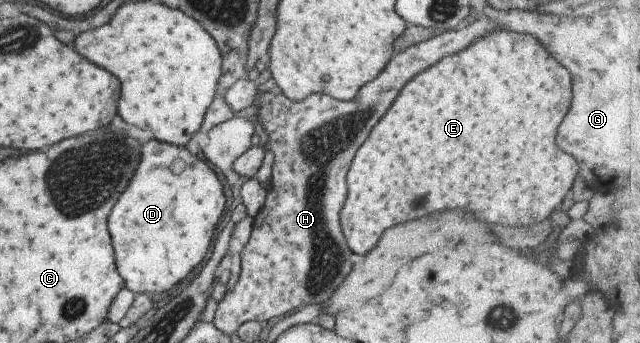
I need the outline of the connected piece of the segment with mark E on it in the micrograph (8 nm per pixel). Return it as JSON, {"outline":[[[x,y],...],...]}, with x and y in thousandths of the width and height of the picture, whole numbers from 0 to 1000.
{"outline":[[[788,85],[759,93],[734,122],[728,143],[692,166],[675,195],[652,213],[631,245],[616,286],[616,300],[609,306],[609,318],[578,379],[548,464],[539,522],[544,574],[530,615],[530,647],[544,726],[550,738],[573,741],[591,708],[597,673],[606,662],[641,644],[641,638],[653,638],[681,615],[694,615],[694,609],[731,609],[747,638],[781,650],[781,656],[828,656],[861,633],[866,609],[873,603],[878,574],[884,569],[884,557],[891,551],[903,499],[900,469],[881,440],[875,440],[866,417],[869,370],[884,335],[888,312],[891,312],[891,219],[878,190],[872,190],[872,178],[866,178],[850,149],[850,137],[841,125],[841,114],[831,108],[831,99]]]}

